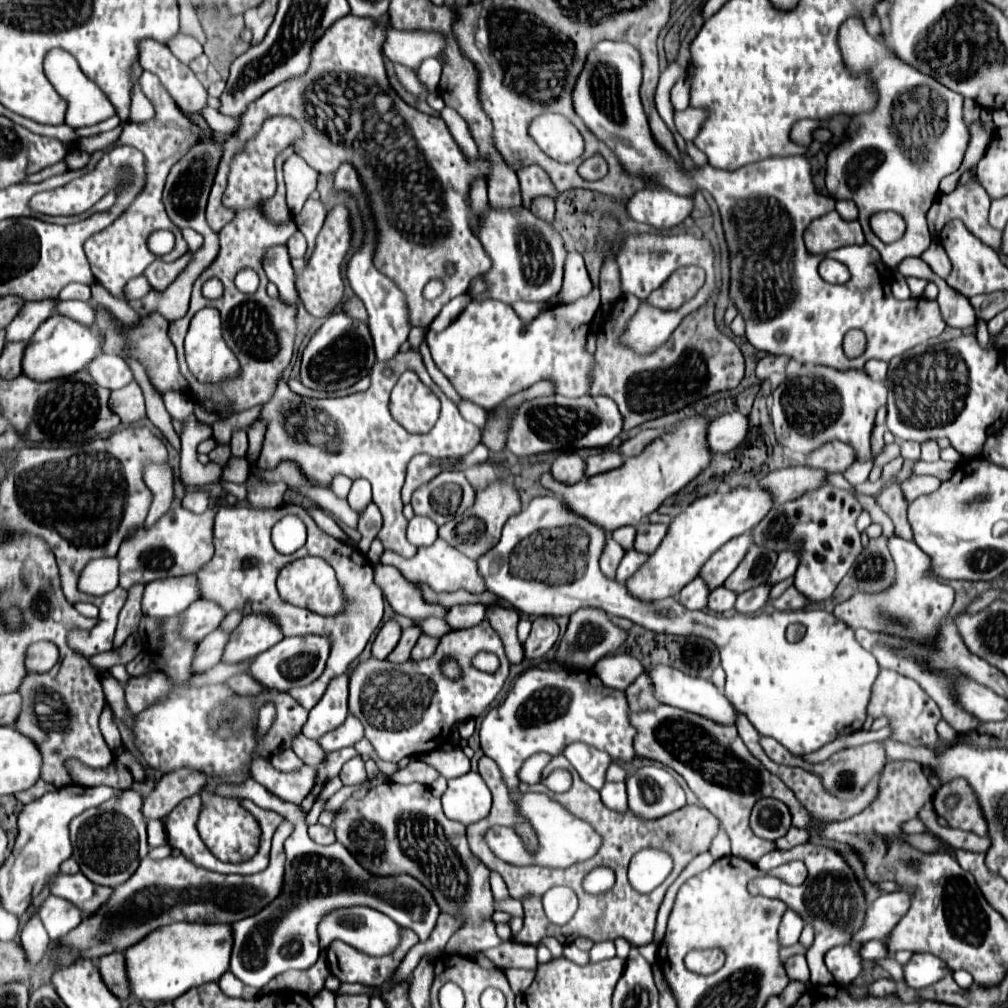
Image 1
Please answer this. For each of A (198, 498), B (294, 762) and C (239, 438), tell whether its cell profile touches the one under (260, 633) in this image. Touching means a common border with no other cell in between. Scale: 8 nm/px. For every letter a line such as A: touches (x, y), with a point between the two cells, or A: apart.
A: apart
B: apart
C: apart

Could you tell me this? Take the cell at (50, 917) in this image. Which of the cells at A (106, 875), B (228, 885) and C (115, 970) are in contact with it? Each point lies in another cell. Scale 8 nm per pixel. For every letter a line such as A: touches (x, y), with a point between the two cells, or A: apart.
A: apart
B: touches (71, 930)
C: apart

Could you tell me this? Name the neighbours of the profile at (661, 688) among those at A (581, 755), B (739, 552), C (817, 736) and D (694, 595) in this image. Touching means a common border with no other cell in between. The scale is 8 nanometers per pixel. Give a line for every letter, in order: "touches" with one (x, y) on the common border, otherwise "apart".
A: apart
B: apart
C: touches (726, 697)
D: apart

